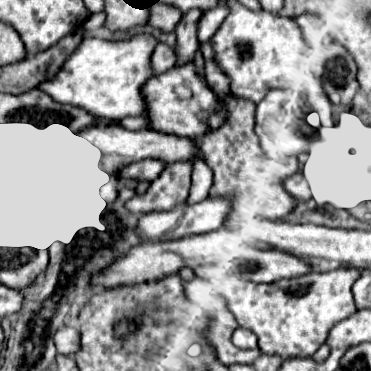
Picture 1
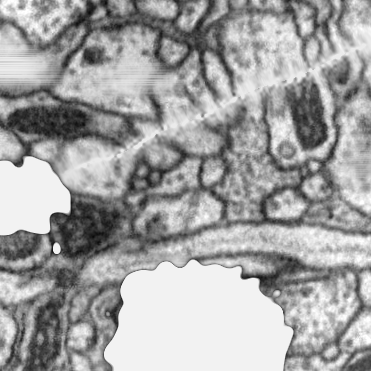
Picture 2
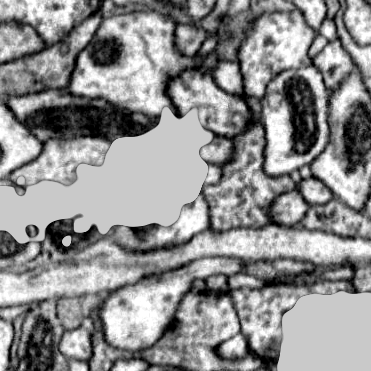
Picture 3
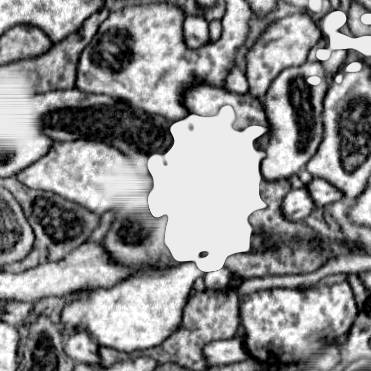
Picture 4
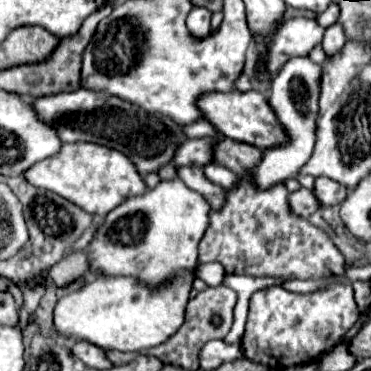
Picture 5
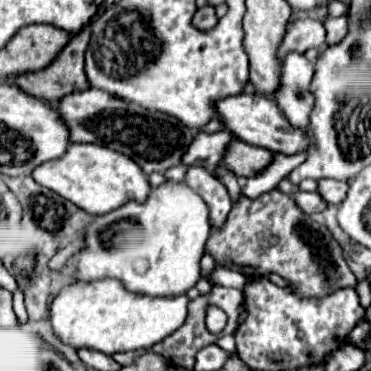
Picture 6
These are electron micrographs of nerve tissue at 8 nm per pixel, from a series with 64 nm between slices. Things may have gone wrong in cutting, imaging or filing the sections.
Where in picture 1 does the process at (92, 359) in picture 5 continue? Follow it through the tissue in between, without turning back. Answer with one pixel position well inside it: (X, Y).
(68, 340)

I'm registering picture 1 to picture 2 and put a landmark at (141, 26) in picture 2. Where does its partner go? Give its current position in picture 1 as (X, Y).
(145, 28)

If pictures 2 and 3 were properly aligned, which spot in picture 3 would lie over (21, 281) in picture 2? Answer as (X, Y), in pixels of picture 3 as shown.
(15, 284)

